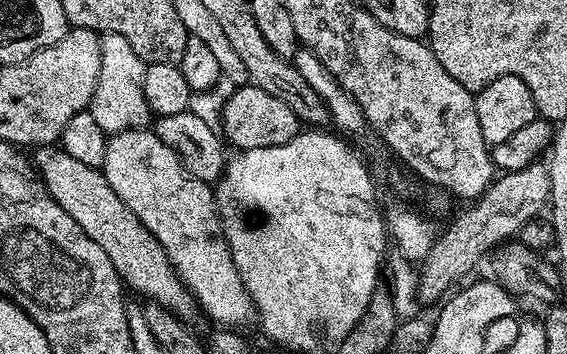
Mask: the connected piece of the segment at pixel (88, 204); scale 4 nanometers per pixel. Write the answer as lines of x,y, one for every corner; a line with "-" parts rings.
42,147
35,153
38,153
34,157
38,164
37,176
48,196
64,207
64,211
72,215
76,223
80,223
80,229
84,235
88,235
88,239
92,239
92,243
100,243
104,255
112,259
112,267
118,272
123,286
131,285
136,292
147,293
145,296
149,300
179,315
187,315
196,309
193,293
175,273
174,265
164,247
160,247
156,235
152,235
152,231
148,231
148,227
144,227
144,223
140,223
138,216
126,206
124,199
112,191
101,169
88,167
88,163
79,163
60,147

